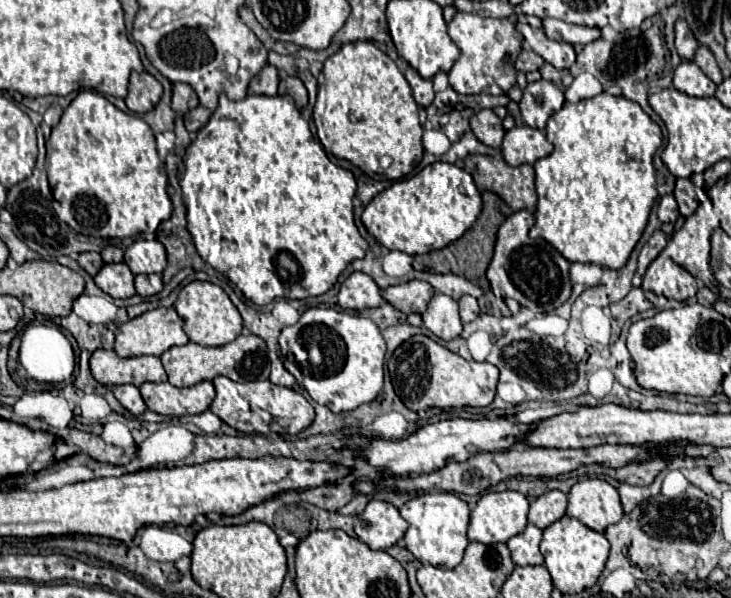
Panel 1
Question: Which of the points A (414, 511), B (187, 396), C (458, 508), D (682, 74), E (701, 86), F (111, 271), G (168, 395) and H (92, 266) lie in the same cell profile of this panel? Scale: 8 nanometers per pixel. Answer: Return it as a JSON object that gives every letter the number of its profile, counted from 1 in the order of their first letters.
{"A":1,"B":2,"C":1,"D":3,"E":3,"F":4,"G":2,"H":5}

